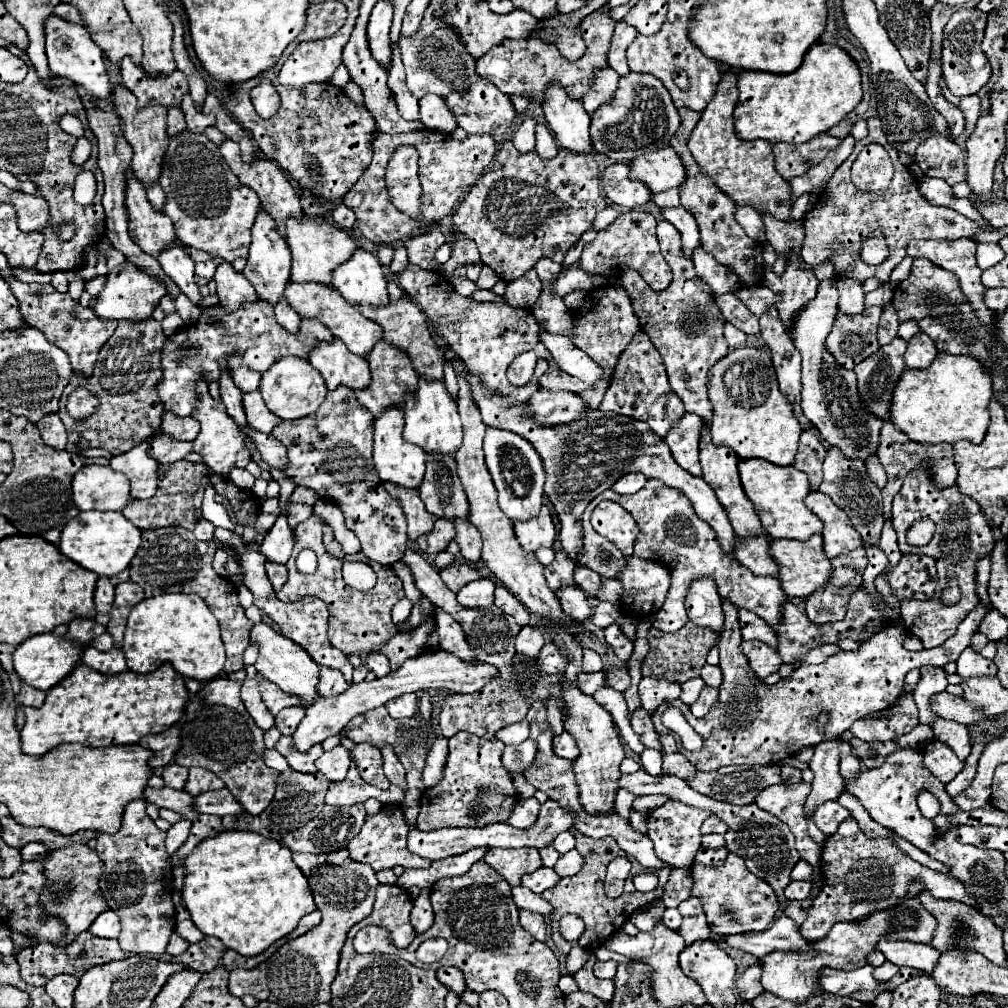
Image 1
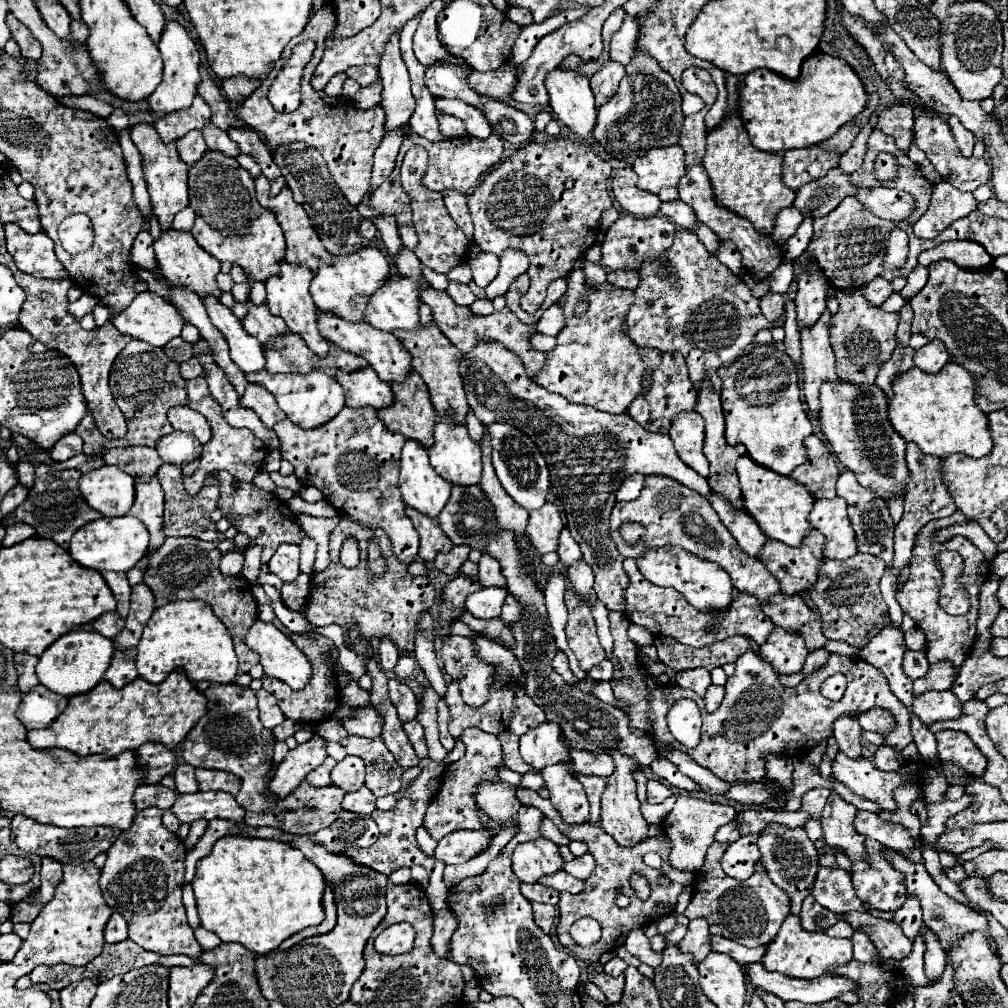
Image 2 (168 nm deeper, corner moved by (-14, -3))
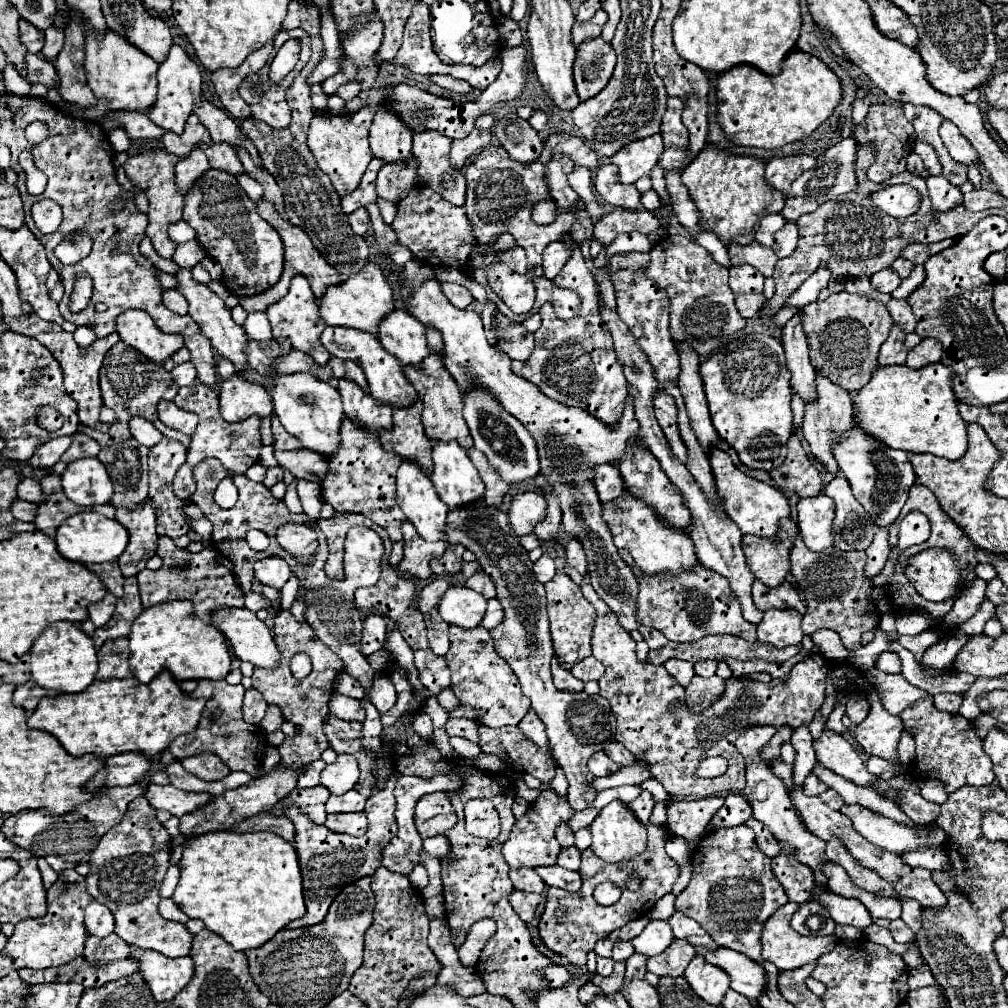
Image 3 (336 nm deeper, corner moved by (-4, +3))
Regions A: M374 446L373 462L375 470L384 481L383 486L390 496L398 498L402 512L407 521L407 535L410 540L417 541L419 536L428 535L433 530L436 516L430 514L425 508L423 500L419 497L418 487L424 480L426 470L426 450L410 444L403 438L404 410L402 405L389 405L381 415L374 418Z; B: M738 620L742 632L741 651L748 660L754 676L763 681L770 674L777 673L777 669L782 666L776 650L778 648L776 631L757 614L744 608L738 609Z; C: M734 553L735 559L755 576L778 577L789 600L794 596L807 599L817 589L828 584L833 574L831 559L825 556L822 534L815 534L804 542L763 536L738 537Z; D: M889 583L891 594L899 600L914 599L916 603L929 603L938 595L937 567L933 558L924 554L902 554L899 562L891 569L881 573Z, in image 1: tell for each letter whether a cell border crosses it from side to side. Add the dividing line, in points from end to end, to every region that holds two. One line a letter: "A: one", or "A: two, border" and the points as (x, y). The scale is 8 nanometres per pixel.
A: two, border (384, 481), (387, 480), (400, 486), (417, 488)
B: two, border (742, 641), (756, 639), (776, 648)
C: two, border (770, 539), (769, 554), (777, 565), (778, 576)
D: one

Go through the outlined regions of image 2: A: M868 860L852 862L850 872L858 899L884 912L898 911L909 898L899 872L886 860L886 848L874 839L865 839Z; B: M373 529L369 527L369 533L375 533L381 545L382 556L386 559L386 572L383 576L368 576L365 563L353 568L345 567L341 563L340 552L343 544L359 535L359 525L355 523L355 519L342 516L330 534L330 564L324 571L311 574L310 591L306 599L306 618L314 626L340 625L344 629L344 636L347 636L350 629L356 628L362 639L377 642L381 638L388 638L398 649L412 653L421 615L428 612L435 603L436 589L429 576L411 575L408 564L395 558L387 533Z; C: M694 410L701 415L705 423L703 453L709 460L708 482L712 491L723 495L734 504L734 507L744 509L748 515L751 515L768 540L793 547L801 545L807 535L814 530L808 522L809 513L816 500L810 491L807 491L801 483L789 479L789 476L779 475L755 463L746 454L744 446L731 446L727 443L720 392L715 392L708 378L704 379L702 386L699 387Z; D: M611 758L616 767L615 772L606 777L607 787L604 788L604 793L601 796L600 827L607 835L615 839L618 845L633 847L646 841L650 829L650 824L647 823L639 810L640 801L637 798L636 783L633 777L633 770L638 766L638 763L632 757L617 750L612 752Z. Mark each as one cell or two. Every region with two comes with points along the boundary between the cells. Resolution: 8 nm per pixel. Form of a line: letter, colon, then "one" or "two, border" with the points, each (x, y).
A: one
B: one
C: two, border (745, 454), (734, 465), (744, 508)
D: one

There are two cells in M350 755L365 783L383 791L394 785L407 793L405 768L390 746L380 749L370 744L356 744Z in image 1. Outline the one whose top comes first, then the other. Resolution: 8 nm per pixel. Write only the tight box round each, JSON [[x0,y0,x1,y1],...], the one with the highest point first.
[[350,744,392,791],[380,745,407,793]]

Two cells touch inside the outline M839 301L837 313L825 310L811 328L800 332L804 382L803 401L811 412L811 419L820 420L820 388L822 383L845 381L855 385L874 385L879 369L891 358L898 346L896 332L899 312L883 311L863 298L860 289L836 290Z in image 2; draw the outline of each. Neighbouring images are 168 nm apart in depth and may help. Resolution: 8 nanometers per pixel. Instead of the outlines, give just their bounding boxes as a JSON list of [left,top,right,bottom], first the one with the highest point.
[[830,289,899,385],[800,310,838,420]]

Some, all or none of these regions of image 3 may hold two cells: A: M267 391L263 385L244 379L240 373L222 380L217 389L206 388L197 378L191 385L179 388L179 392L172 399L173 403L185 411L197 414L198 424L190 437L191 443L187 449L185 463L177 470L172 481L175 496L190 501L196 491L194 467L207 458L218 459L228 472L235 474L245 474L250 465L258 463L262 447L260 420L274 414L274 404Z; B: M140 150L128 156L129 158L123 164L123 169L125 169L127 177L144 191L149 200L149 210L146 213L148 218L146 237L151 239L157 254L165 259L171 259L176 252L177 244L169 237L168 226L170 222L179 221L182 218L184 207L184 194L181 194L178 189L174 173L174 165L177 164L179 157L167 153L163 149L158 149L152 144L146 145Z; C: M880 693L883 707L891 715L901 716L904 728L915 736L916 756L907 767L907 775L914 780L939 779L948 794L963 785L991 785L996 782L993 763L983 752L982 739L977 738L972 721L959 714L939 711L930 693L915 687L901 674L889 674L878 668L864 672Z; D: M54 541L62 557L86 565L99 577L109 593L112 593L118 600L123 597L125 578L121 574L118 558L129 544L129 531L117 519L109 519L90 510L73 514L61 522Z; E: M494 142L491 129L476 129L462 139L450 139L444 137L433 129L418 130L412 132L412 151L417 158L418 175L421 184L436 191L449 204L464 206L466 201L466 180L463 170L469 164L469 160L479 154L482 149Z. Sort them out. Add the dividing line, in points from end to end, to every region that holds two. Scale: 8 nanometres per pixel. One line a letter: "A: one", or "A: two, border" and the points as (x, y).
A: two, border (217, 389), (219, 412), (226, 420), (241, 420), (252, 415), (255, 415), (259, 420)
B: one
C: two, border (929, 695), (926, 699), (911, 704), (899, 715)
D: two, border (117, 560), (109, 560), (103, 563), (88, 563), (86, 565)
E: two, border (451, 139), (448, 161), (462, 172)

